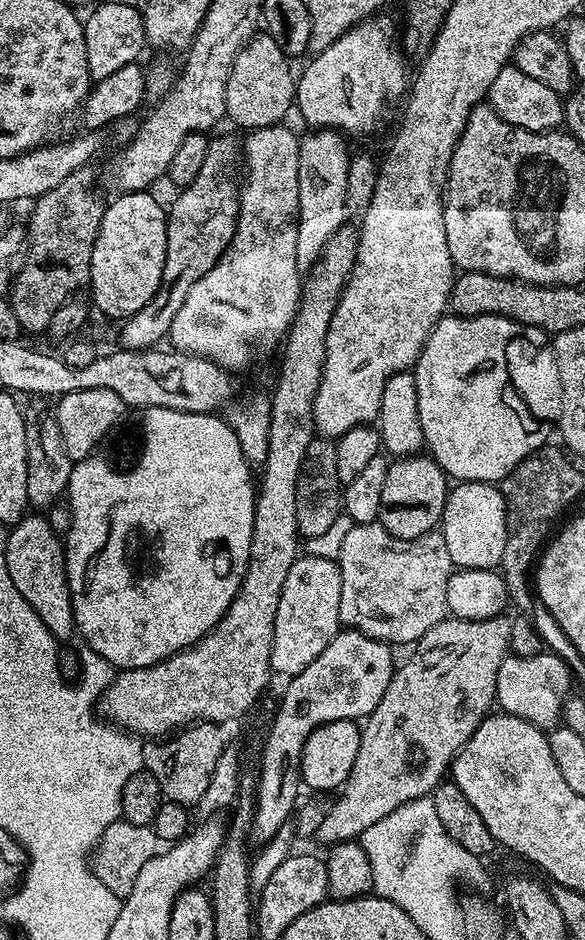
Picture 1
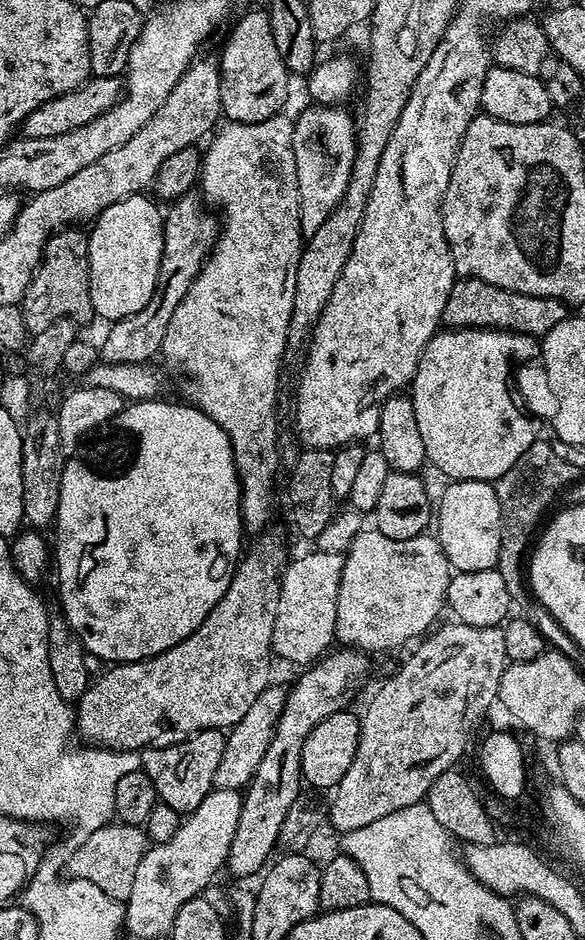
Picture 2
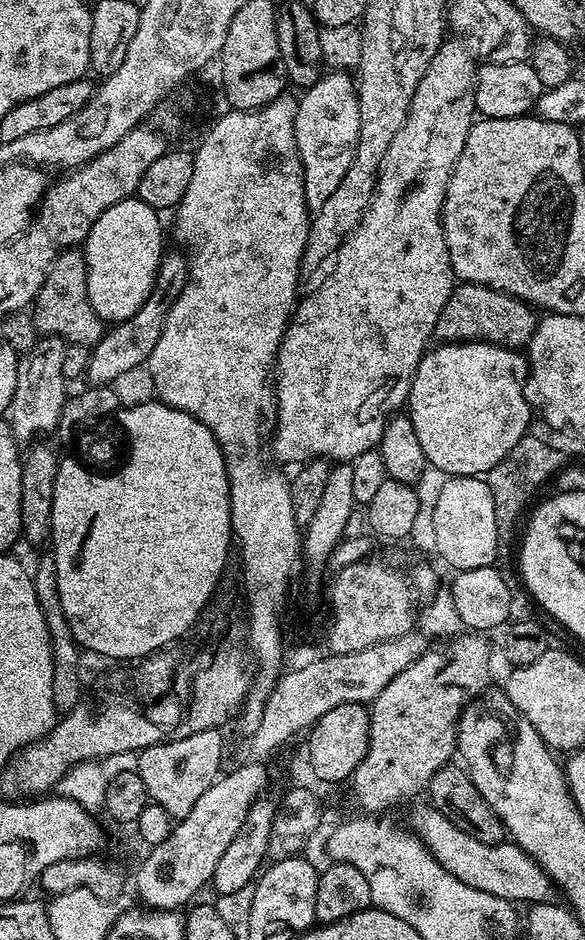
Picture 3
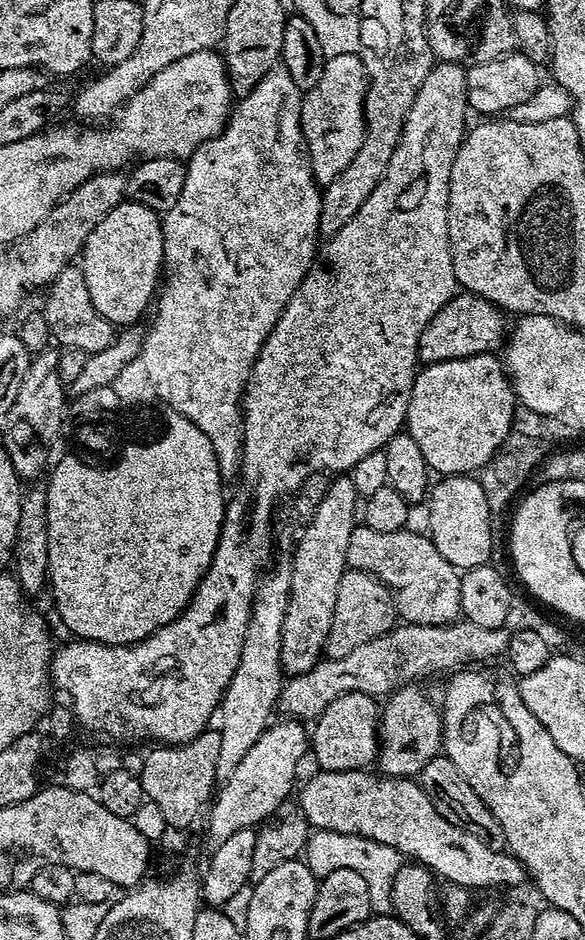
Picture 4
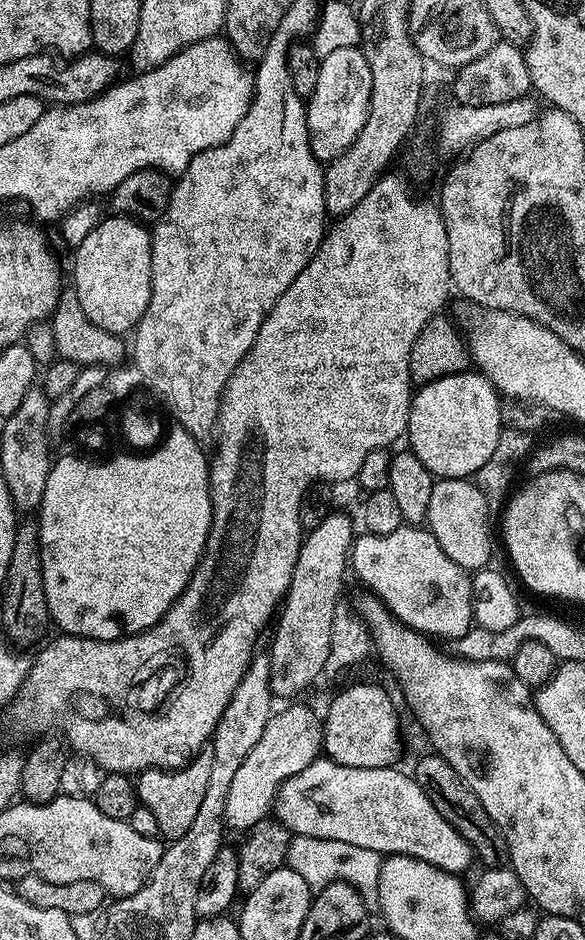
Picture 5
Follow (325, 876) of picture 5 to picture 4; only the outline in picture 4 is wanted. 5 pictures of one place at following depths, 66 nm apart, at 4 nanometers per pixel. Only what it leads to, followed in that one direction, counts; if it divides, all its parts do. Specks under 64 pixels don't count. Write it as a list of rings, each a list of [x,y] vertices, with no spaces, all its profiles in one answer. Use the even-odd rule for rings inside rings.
[[[313,831],[302,853],[308,869],[317,878],[323,878],[334,870],[358,870],[362,878],[366,878],[366,886],[370,886],[370,902],[373,913],[388,914],[392,912],[392,883],[402,867],[402,857],[398,850],[386,846],[382,842],[374,842],[370,838],[362,838],[354,834],[338,834],[337,832]]]

